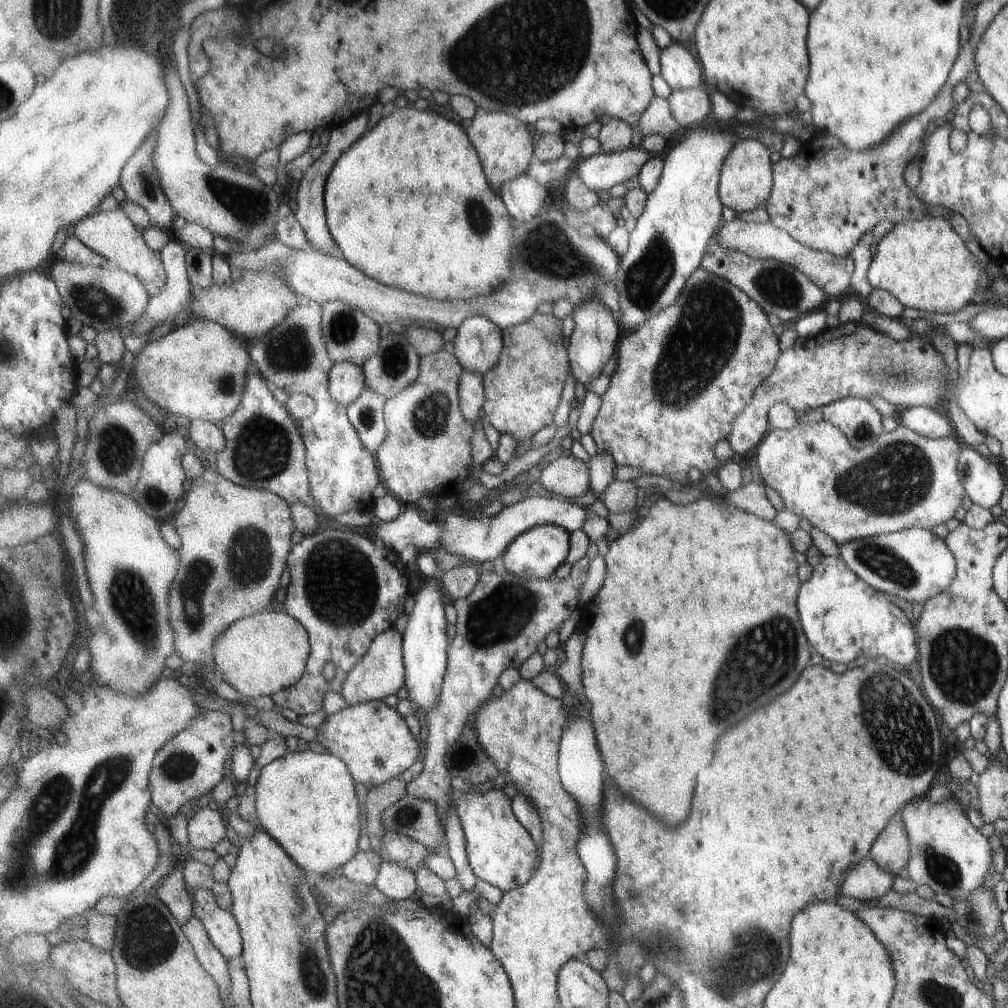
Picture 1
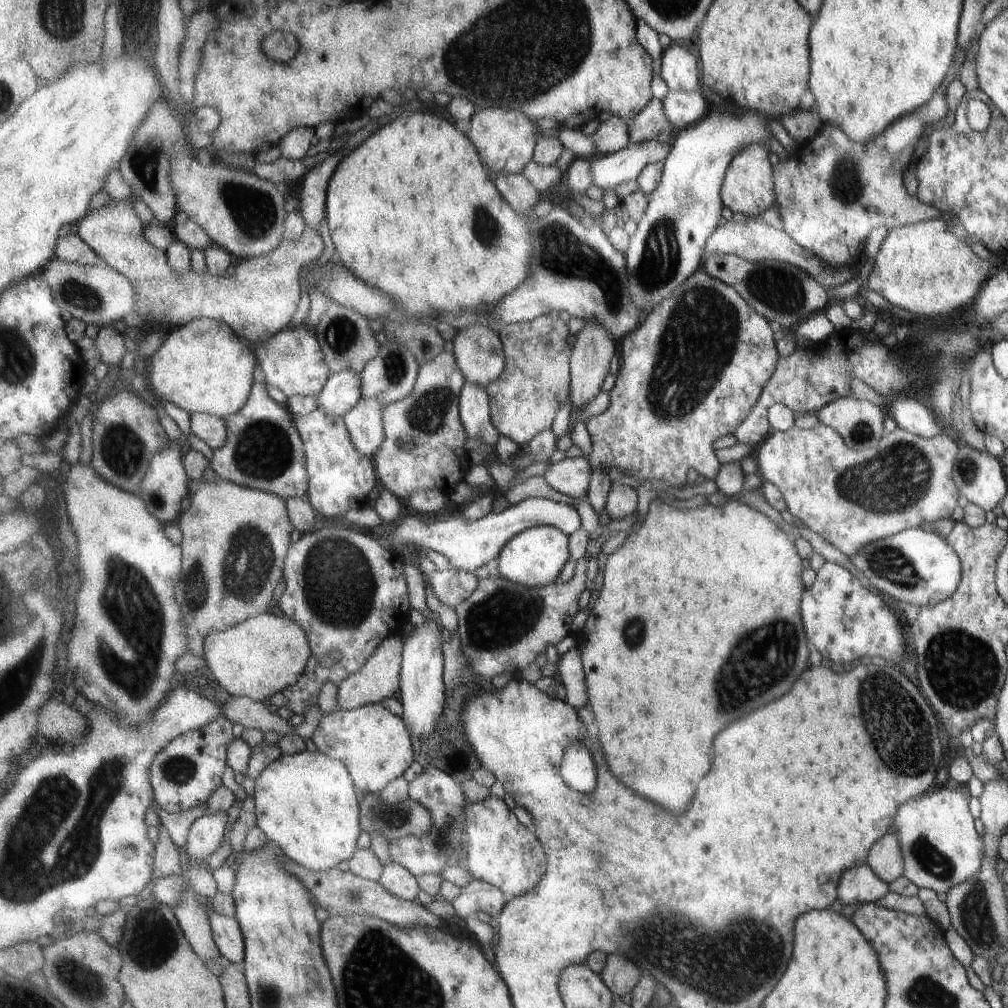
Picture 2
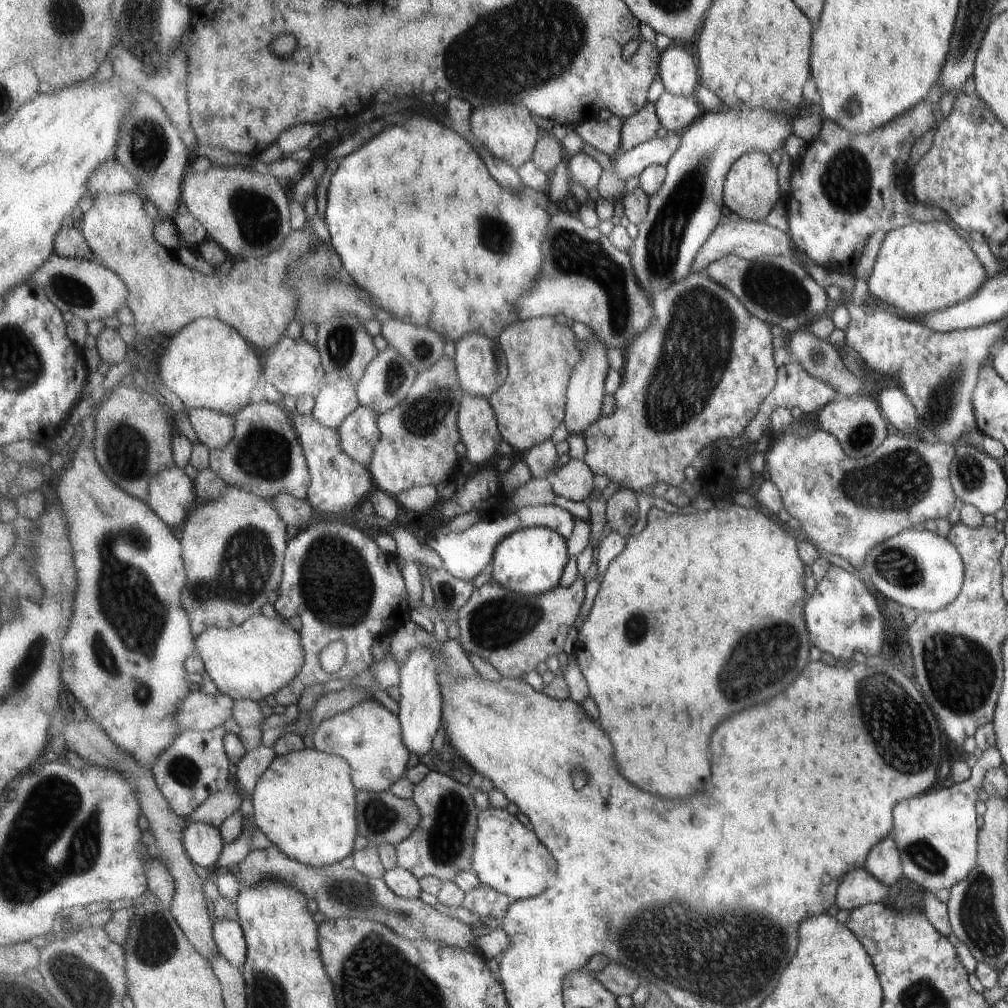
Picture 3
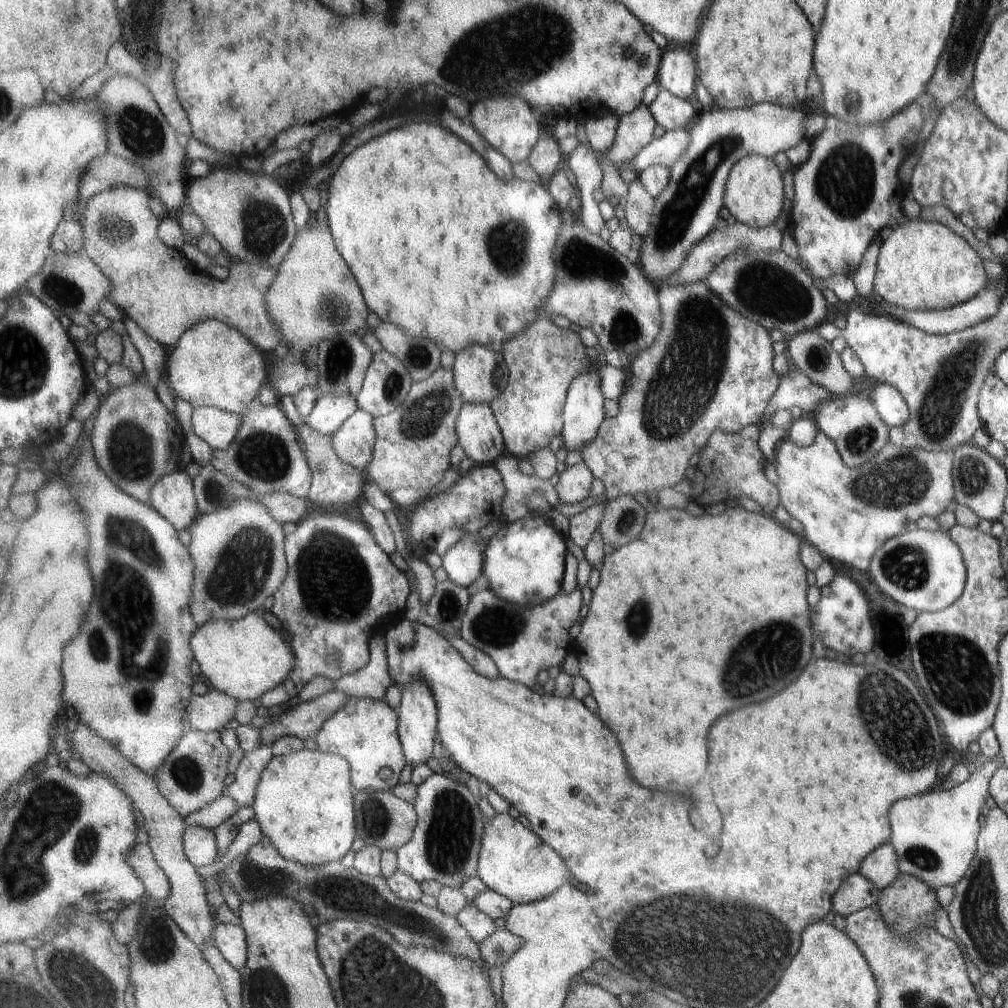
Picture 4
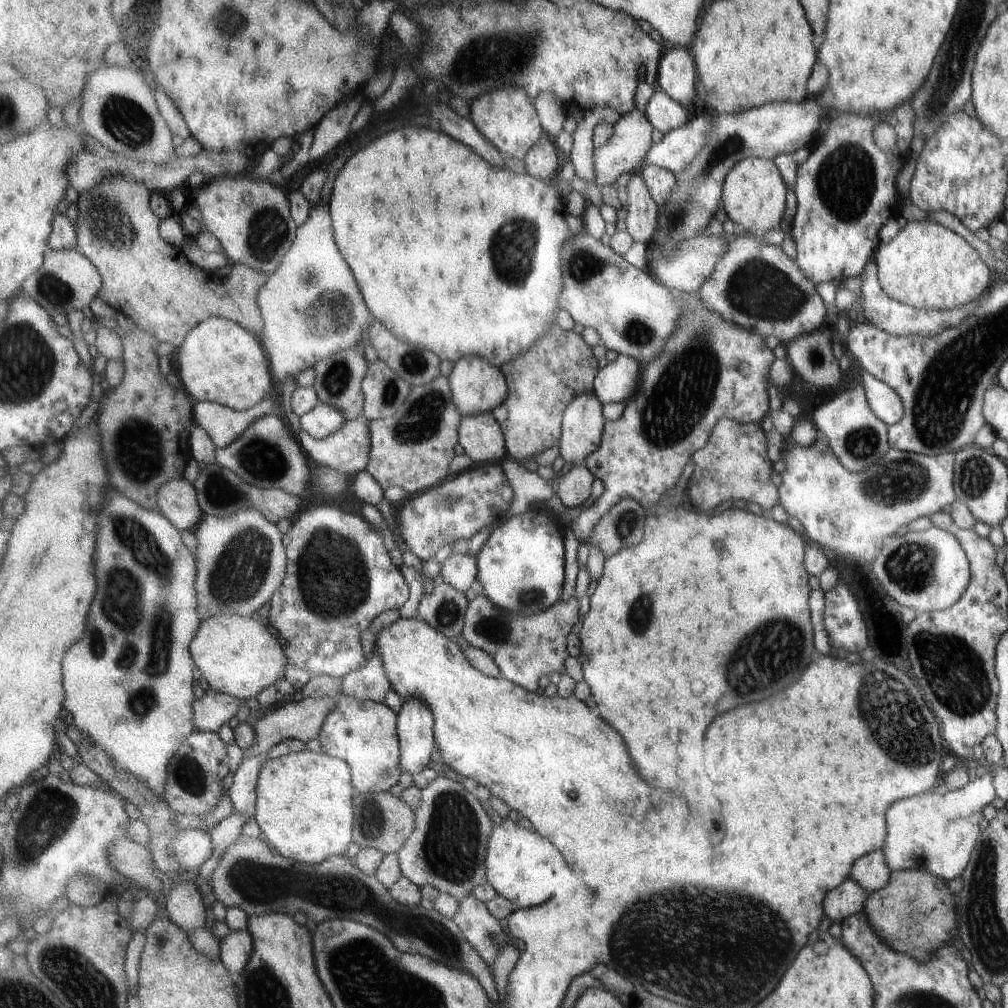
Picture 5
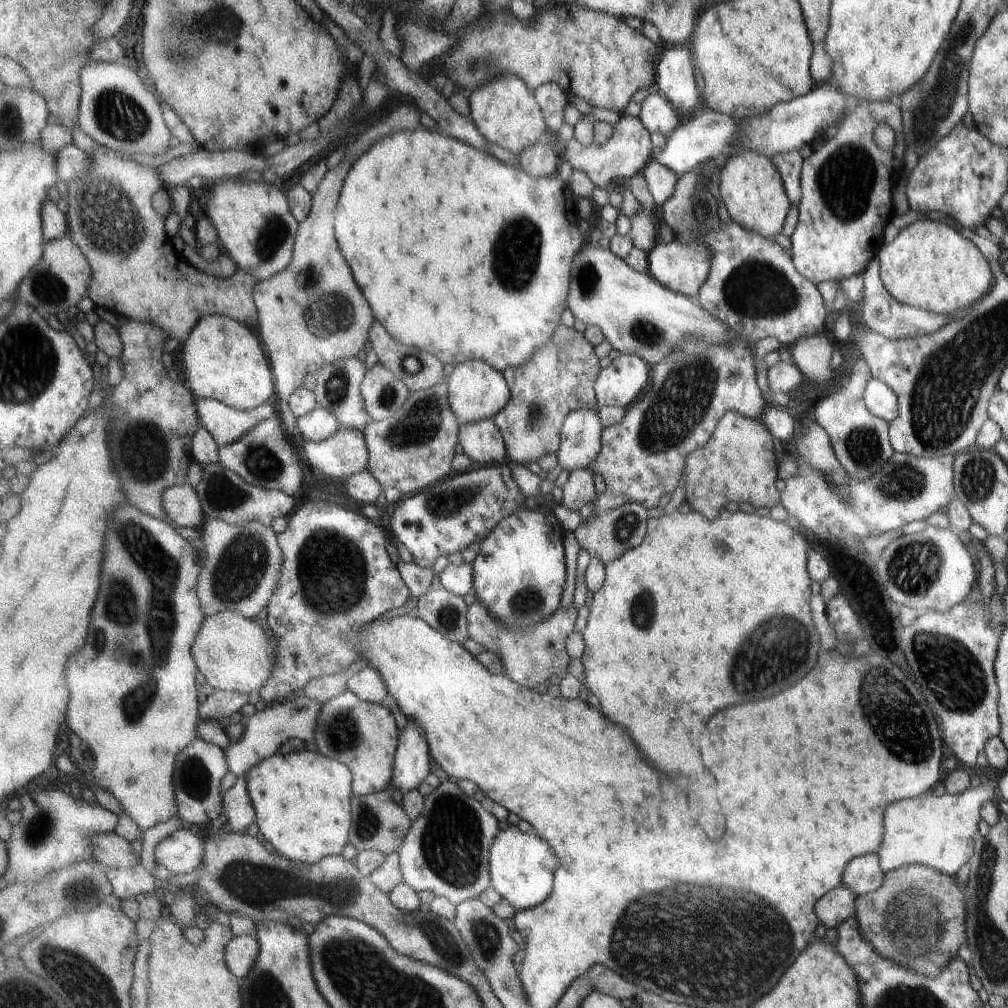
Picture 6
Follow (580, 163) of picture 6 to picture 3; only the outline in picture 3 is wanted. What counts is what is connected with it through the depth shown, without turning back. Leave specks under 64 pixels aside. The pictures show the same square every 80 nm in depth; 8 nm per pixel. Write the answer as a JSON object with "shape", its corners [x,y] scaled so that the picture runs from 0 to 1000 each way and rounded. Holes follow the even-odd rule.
{"shape":[[[643,102],[631,114],[619,118],[614,153],[624,151],[627,147],[652,136],[657,125],[652,110],[651,102]]]}

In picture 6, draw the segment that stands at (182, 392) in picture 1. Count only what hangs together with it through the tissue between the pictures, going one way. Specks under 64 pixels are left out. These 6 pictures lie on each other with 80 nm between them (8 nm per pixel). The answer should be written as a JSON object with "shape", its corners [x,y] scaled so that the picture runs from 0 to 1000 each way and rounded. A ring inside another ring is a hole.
{"shape":[[[216,312],[205,313],[191,327],[181,347],[185,376],[195,396],[213,396],[238,408],[250,408],[271,397],[274,377],[268,359],[255,333],[235,316]]]}

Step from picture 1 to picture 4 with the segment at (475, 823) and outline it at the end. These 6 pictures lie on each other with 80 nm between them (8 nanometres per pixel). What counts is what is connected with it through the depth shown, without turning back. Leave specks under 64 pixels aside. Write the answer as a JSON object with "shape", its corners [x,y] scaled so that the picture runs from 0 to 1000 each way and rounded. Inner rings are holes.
{"shape":[[[496,807],[482,812],[481,817],[474,869],[486,882],[508,893],[511,899],[542,892],[565,873],[565,863],[560,851],[514,813]]]}

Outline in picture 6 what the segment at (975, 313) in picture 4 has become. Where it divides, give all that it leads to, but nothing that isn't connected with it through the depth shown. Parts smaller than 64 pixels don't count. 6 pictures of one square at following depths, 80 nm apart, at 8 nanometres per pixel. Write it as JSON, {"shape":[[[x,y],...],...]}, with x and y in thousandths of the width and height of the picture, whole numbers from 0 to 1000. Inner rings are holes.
{"shape":[[[866,255],[854,270],[856,296],[854,297],[854,312],[852,313],[854,313],[854,319],[859,327],[869,329],[882,337],[901,336],[928,329],[934,325],[934,322],[940,320],[945,315],[951,315],[954,311],[954,309],[949,309],[945,313],[931,313],[891,301],[875,285],[871,275],[872,267],[871,258]]]}

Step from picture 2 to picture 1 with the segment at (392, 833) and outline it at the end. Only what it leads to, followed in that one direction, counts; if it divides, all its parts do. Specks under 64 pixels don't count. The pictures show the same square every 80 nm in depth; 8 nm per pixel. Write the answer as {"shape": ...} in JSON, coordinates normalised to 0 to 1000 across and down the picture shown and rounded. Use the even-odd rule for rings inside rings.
{"shape":[[[402,789],[379,808],[381,821],[406,828],[432,845],[442,846],[443,821],[439,821],[432,797]]]}

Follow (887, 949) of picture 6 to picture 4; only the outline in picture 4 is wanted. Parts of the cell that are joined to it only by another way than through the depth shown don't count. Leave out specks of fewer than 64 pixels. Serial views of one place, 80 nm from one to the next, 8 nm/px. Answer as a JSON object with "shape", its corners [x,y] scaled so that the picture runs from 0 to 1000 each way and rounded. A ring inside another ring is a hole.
{"shape":[[[892,866],[882,879],[871,883],[870,891],[865,899],[883,928],[894,934],[906,936],[911,931],[911,924],[921,922],[929,925],[929,905],[935,900],[930,894],[928,884],[912,871]]]}

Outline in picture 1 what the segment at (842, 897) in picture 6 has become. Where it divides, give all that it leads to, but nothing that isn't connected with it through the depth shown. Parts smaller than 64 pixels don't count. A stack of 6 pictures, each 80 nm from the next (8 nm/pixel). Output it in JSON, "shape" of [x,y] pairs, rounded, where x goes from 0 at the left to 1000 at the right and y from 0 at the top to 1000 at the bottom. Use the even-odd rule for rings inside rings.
{"shape":[[[858,848],[837,867],[831,888],[858,895],[877,888],[885,878],[886,869],[876,865]]]}

